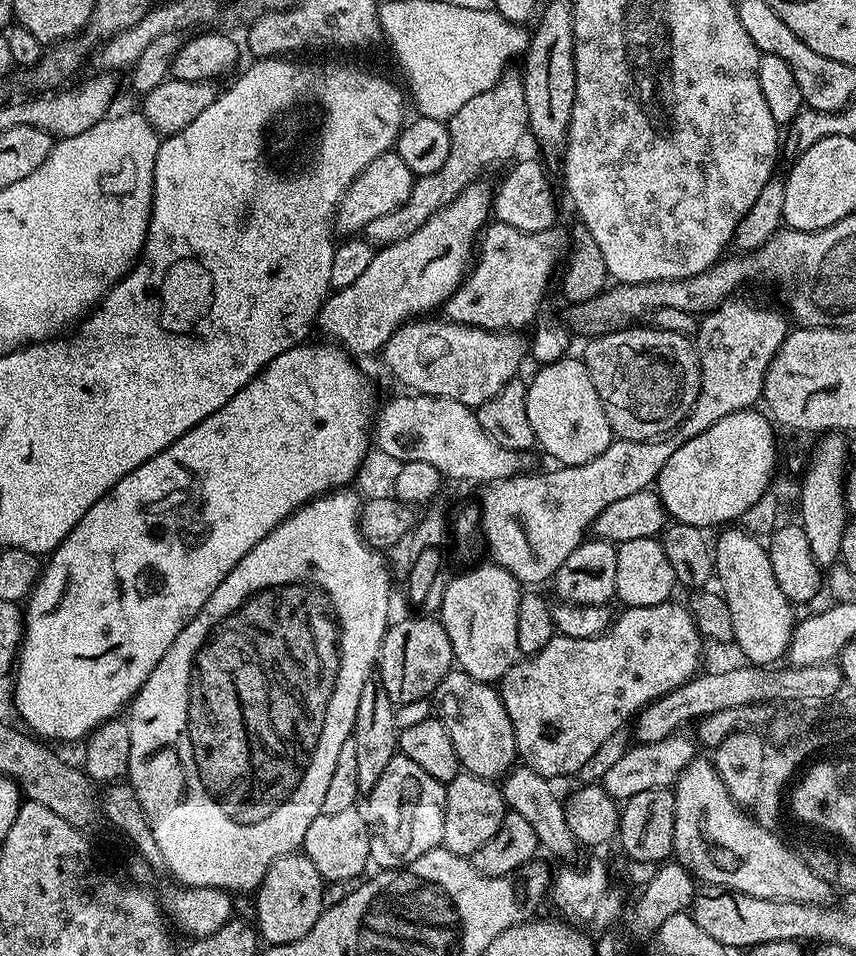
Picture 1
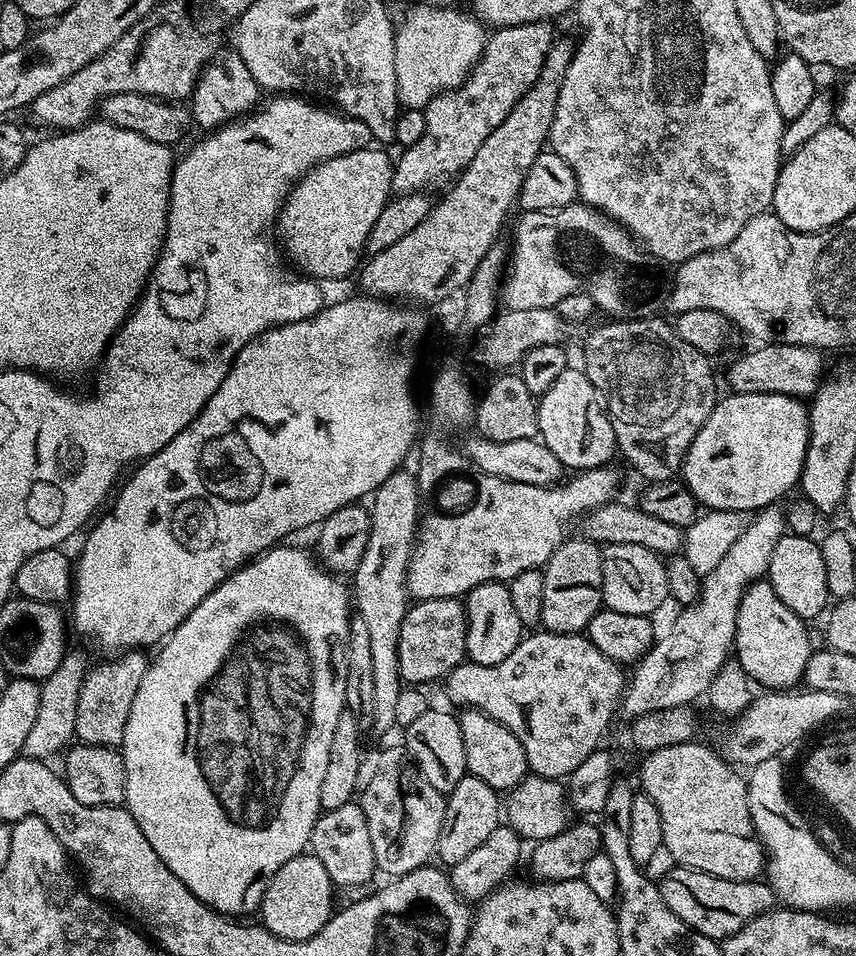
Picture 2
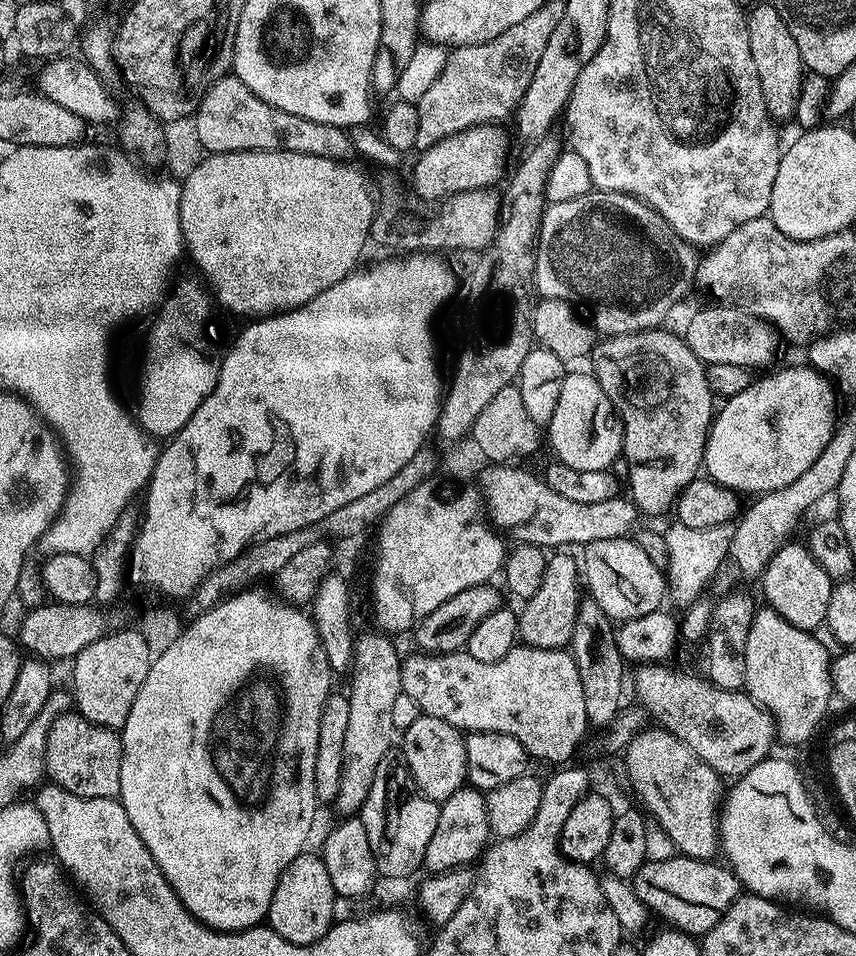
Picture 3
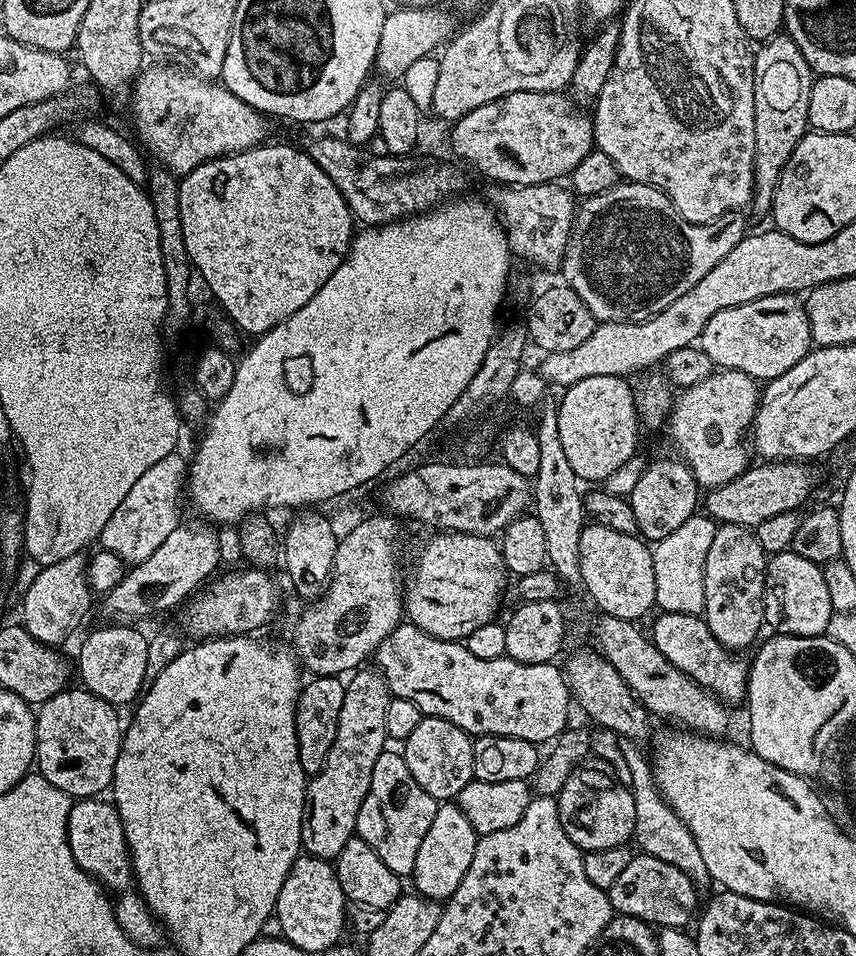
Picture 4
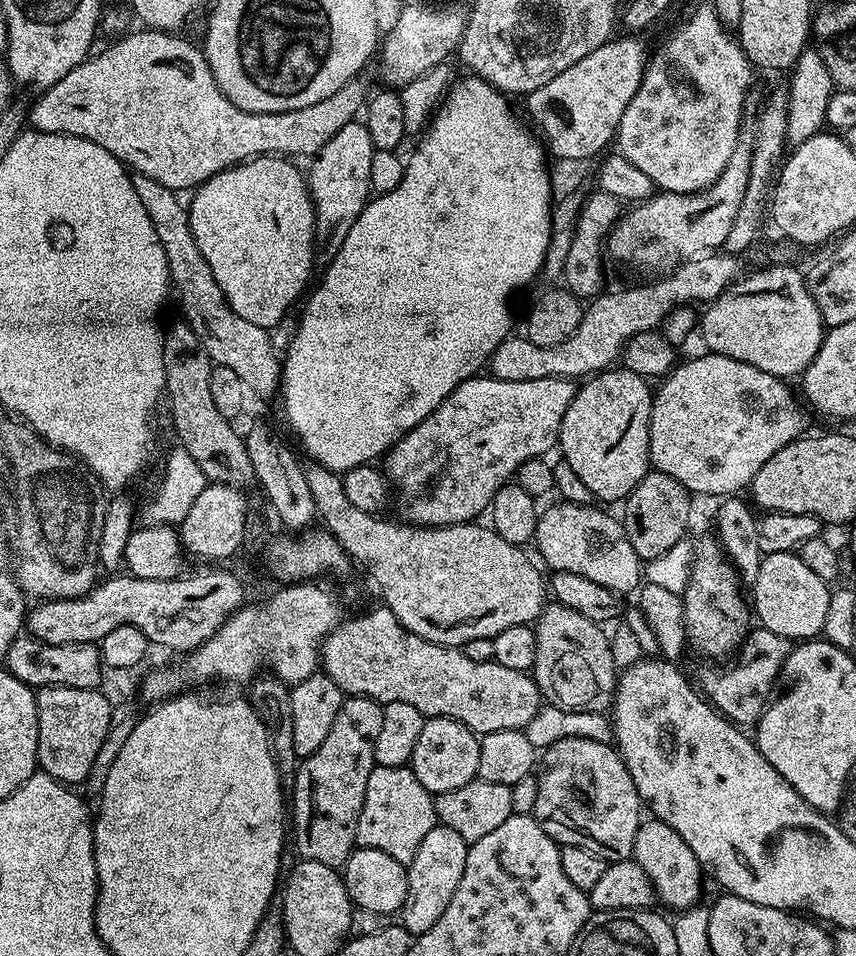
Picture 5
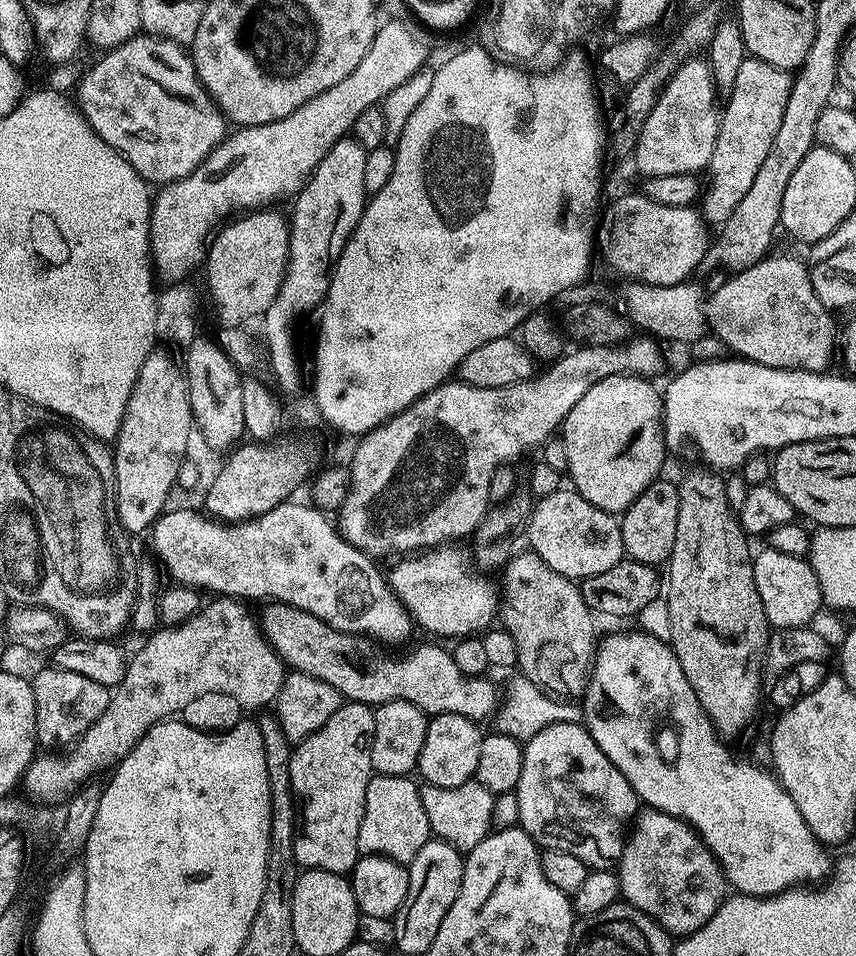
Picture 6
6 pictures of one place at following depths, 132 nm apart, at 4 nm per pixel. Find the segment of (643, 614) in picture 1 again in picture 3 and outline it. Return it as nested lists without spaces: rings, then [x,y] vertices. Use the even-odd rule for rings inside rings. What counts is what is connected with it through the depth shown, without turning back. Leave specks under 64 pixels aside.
[[[517,646],[510,649],[506,658],[498,662],[478,662],[467,650],[429,654],[423,650],[413,651],[413,656],[405,655],[400,666],[401,689],[414,702],[418,702],[425,716],[442,718],[450,726],[469,732],[497,732],[510,734],[522,742],[529,757],[549,760],[552,766],[564,766],[589,731],[589,709],[582,694],[582,682],[578,678],[578,666],[571,651],[562,648],[529,648]]]

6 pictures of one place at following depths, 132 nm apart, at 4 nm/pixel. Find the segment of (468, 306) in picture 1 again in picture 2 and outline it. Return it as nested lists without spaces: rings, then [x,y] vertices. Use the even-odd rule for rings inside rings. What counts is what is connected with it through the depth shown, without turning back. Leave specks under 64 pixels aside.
[[[583,202],[567,204],[565,208],[557,208],[555,212],[524,212],[521,220],[516,224],[516,237],[510,243],[510,263],[506,268],[506,275],[502,281],[502,297],[504,296],[505,309],[514,310],[538,310],[539,308],[555,308],[556,304],[562,301],[562,298],[569,298],[571,295],[584,293],[593,300],[595,307],[601,312],[604,311],[605,317],[617,320],[634,320],[645,315],[644,307],[648,304],[648,295],[652,292],[652,268],[647,264],[645,253],[641,245],[634,239],[632,233],[627,232],[625,228],[617,224],[611,216],[605,216],[602,212],[588,207]]]

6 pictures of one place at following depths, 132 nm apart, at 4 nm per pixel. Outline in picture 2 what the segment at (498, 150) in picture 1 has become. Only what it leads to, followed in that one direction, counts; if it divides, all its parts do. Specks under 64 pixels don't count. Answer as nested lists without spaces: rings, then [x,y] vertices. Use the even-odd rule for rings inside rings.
[[[548,22],[538,24],[520,24],[516,28],[502,28],[493,31],[487,37],[484,52],[480,60],[472,68],[472,73],[467,80],[462,81],[457,88],[450,88],[441,96],[435,96],[425,108],[422,109],[426,118],[426,130],[418,142],[407,145],[404,152],[394,160],[392,169],[392,191],[396,196],[410,196],[413,194],[424,194],[435,184],[447,185],[449,181],[460,175],[464,168],[472,161],[474,154],[478,154],[478,146],[486,142],[486,138],[510,114],[510,110],[530,90],[535,80],[540,78],[540,71],[544,65],[546,54],[554,43],[552,36],[553,25]]]

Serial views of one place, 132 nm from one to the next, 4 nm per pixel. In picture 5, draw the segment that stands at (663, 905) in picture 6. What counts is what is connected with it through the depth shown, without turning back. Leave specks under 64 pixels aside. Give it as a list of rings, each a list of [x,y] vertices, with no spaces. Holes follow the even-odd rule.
[[[648,818],[641,823],[634,838],[631,859],[642,868],[646,878],[650,878],[655,899],[659,903],[661,900],[666,907],[676,908],[675,910],[694,908],[701,903],[700,891],[704,888],[704,876],[706,880],[705,869],[698,862],[694,850],[682,842],[682,834],[666,826],[666,822]]]

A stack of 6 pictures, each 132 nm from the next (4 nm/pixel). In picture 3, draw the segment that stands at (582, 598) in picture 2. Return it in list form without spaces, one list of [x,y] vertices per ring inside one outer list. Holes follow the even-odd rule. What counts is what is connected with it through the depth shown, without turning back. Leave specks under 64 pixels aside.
[[[556,550],[547,557],[542,584],[534,596],[523,601],[519,609],[520,630],[518,640],[529,648],[562,648],[567,649],[572,643],[574,618],[580,605],[582,594],[576,590],[578,584],[578,560],[571,556],[571,551]]]

